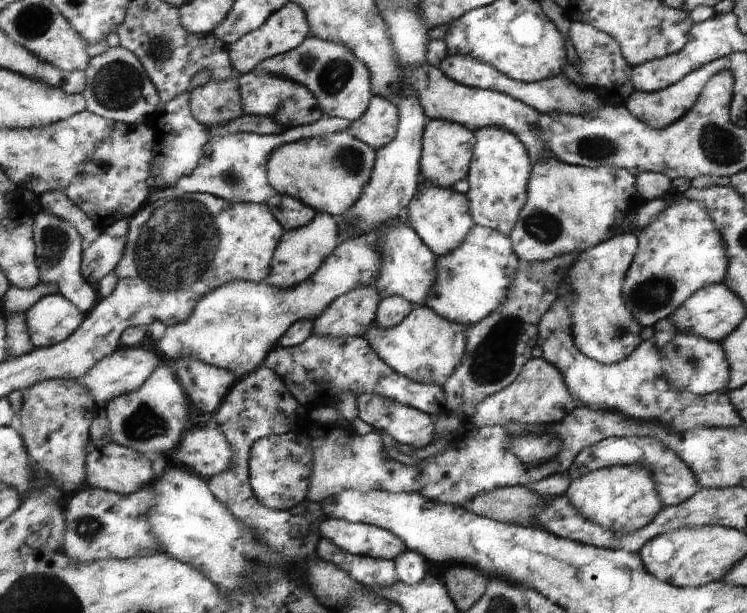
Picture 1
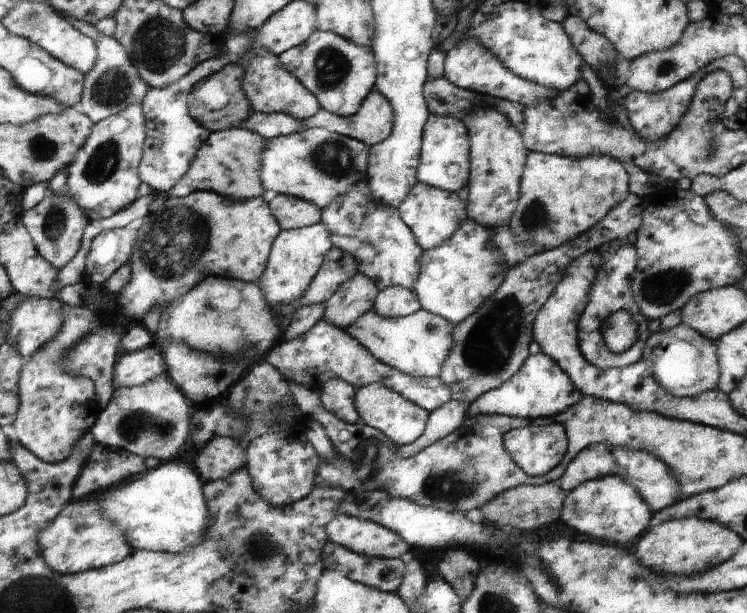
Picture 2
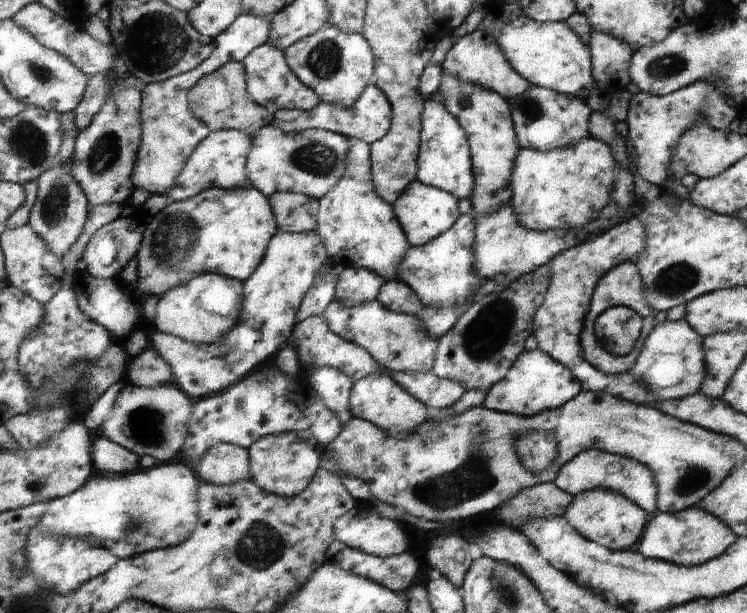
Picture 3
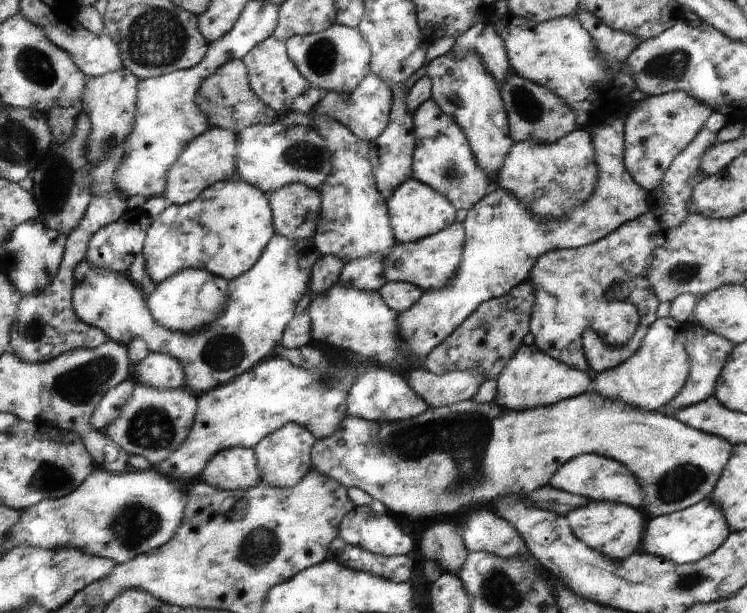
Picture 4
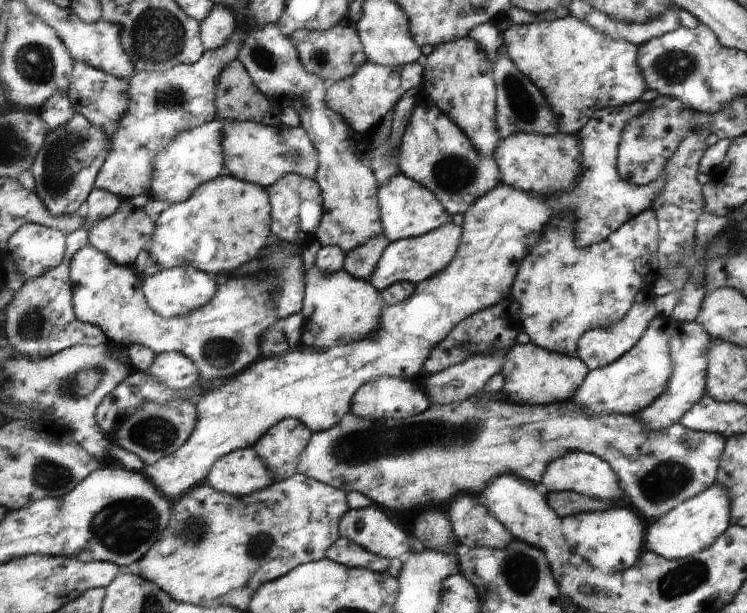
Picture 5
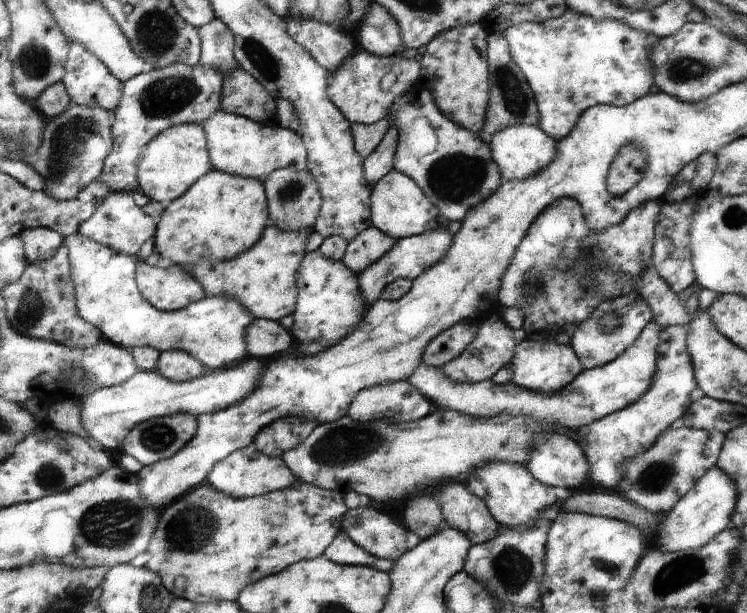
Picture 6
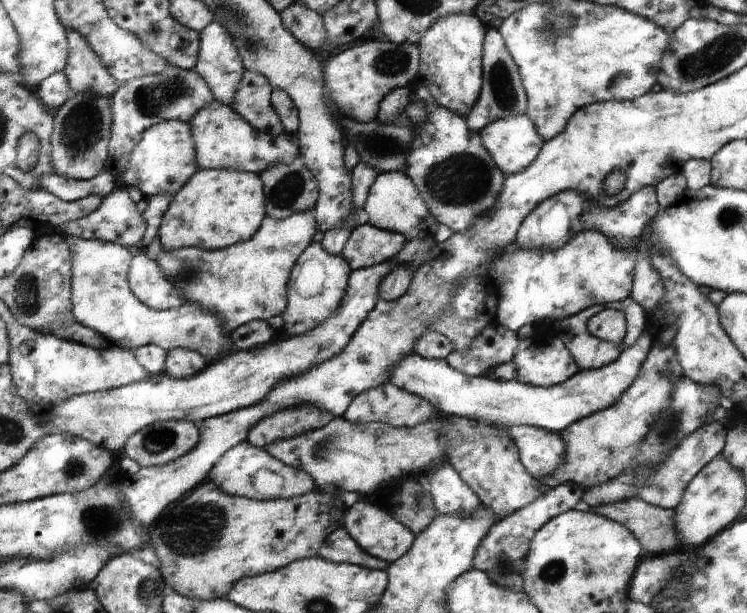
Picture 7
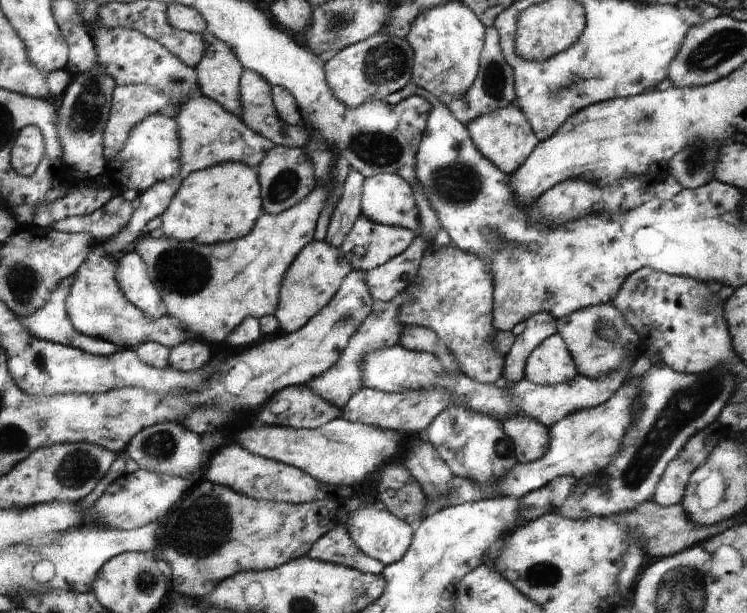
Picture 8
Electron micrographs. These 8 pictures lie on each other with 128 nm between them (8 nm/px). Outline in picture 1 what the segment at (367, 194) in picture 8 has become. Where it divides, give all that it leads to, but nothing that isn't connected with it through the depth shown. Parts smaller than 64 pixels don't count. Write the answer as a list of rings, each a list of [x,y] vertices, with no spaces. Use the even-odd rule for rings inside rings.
[[[432,186],[422,188],[409,204],[407,218],[410,220],[410,227],[418,233],[436,256],[448,255],[449,252],[456,250],[465,242],[469,231],[476,226],[469,208],[468,196],[453,188]]]

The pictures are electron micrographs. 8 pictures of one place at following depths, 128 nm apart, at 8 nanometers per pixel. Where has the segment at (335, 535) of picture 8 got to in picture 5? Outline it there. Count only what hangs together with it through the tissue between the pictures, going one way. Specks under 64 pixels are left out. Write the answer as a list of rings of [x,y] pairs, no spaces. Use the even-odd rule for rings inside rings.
[[[339,538],[325,555],[326,559],[337,561],[338,564],[349,566],[350,568],[365,568],[374,572],[388,573],[390,576],[401,575],[404,561],[401,558],[388,558],[378,556],[369,549],[362,548],[348,538]]]

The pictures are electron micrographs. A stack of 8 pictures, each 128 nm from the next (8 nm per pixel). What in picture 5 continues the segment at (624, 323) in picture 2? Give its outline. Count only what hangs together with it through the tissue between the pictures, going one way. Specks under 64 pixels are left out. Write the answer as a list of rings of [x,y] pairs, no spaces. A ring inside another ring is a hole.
[[[651,208],[629,220],[605,241],[585,247],[577,243],[576,221],[572,213],[563,211],[555,216],[546,228],[544,238],[525,256],[513,284],[513,292],[509,293],[518,304],[522,304],[522,328],[525,328],[531,342],[550,349],[550,352],[576,356],[579,351],[578,340],[587,330],[606,330],[606,327],[620,322],[632,308],[637,292],[660,277],[660,242],[657,215]]]

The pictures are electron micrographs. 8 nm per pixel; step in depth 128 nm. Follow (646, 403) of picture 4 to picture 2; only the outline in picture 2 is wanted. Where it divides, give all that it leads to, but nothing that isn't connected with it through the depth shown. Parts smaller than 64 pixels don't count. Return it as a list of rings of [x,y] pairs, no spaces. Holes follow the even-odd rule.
[[[685,322],[670,330],[658,330],[645,343],[644,360],[654,363],[658,380],[677,397],[695,397],[713,391],[721,382],[717,345]]]

